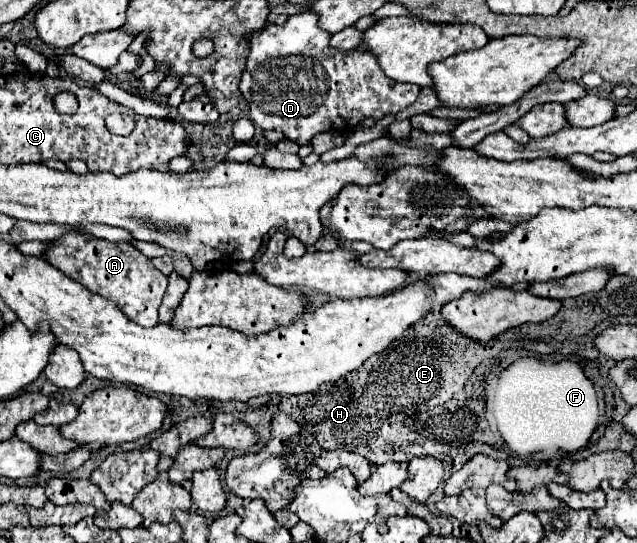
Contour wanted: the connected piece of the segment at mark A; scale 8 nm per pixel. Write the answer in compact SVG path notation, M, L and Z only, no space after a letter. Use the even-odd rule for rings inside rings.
M67 233L65 237L51 241L45 255L53 267L57 267L69 279L87 287L89 291L117 303L121 311L125 311L125 315L141 327L153 327L159 323L157 309L169 281L151 265L151 259L137 251L133 245L101 241L81 233Z

